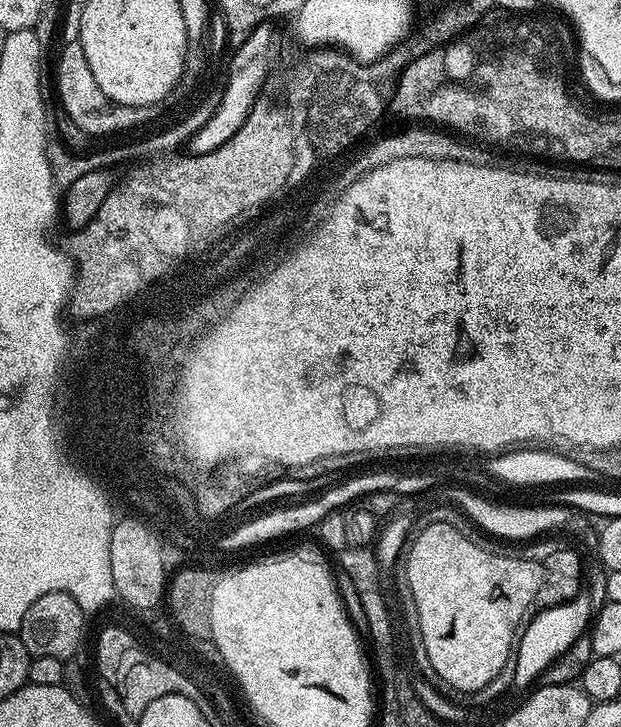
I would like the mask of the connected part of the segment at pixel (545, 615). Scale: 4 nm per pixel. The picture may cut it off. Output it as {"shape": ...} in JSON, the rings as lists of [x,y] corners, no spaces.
{"shape":[[[581,590],[572,600],[556,604],[553,608],[540,612],[529,624],[524,624],[514,648],[514,663],[510,668],[513,682],[520,688],[527,684],[535,685],[543,677],[546,666],[550,666],[550,662],[554,662],[554,658],[558,658],[558,654],[570,646],[570,642],[589,631],[593,616],[594,604],[592,608],[592,600],[587,596],[587,591]]]}

